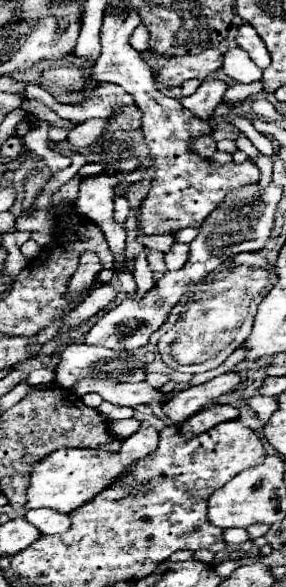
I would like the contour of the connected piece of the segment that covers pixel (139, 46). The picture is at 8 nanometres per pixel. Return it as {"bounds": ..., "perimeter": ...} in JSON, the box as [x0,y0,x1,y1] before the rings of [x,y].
{"bounds":[129,24,149,52],"perimeter":[[[139,24],[134,30],[129,39],[129,44],[131,44],[137,52],[143,52],[143,50],[149,48],[149,32],[147,32],[147,28],[145,28],[143,24]]]}

